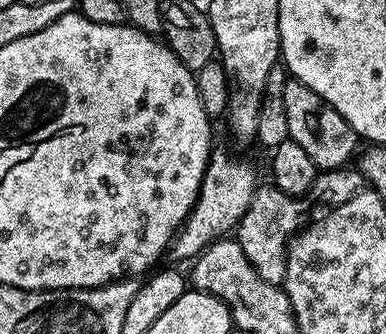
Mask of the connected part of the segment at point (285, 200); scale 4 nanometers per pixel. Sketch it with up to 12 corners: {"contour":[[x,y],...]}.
{"contour":[[256,188],[237,226],[245,259],[282,286],[307,203]]}

